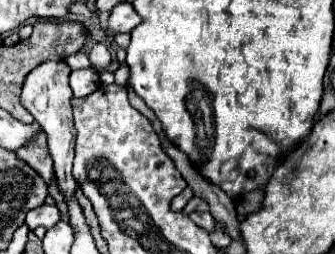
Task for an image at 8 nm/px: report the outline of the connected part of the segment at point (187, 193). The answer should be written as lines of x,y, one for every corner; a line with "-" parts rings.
185,187
175,199
173,199
173,203
171,203
171,207
175,209
175,211
181,211
185,205
187,205
187,201
193,197
193,189
191,187

